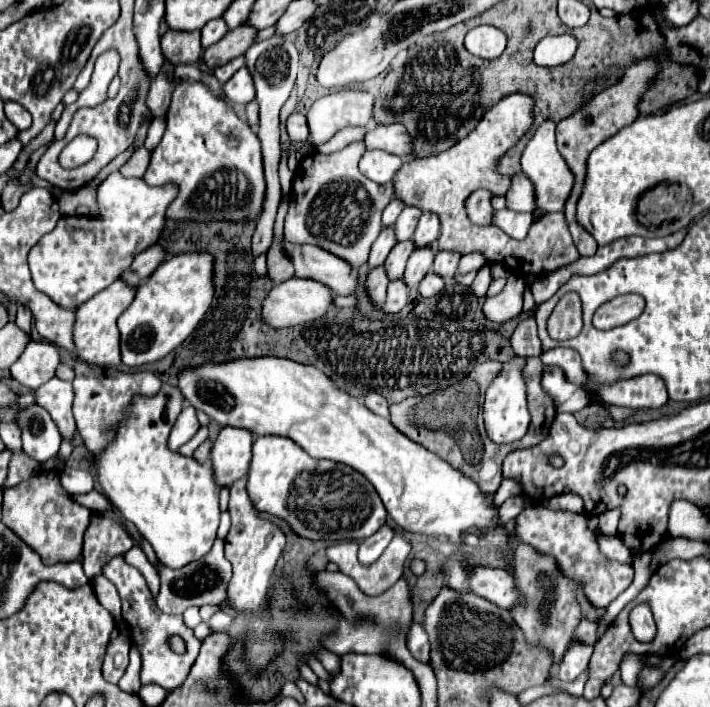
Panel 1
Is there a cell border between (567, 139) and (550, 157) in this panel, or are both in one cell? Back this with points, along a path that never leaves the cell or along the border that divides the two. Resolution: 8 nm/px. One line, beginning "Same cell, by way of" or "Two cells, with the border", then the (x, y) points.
Two cells, with the border (555, 123), (557, 147), (564, 160), (567, 160), (568, 166), (570, 166), (575, 176), (575, 184), (572, 188), (571, 196), (565, 205), (564, 213)

